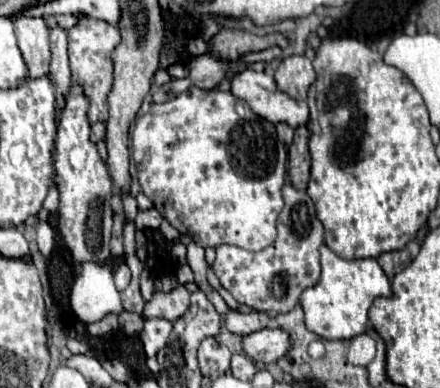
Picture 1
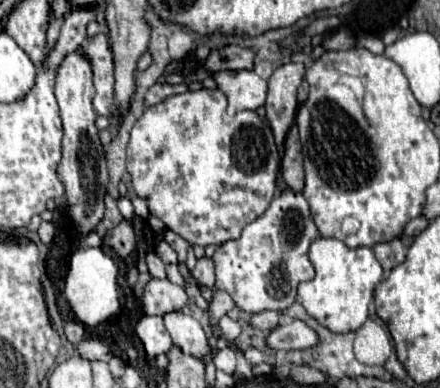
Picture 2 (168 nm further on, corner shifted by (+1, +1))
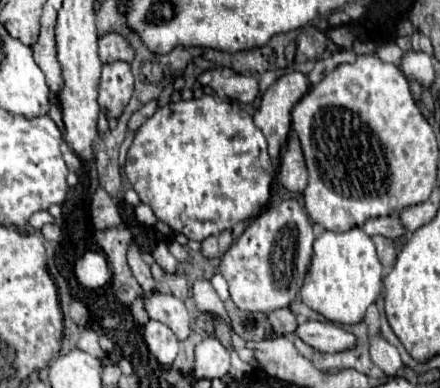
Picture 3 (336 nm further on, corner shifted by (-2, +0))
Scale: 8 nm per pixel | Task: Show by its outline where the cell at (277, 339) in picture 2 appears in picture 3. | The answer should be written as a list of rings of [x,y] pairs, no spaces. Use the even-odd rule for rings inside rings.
[[[306,321],[296,327],[296,337],[322,353],[336,353],[354,347],[356,337],[330,321]]]

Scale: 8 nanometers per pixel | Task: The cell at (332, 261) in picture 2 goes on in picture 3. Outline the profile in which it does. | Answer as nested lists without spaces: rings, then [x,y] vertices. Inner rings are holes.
[[[362,229],[346,233],[324,231],[314,241],[314,259],[300,289],[300,299],[328,321],[340,325],[354,325],[364,319],[366,309],[382,293],[382,263],[378,261],[372,239]]]

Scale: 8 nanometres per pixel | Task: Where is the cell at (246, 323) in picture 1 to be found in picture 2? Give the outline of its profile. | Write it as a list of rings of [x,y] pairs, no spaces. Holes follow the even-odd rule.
[[[267,310],[267,312],[259,312],[259,314],[255,314],[255,316],[251,316],[251,326],[255,326],[255,328],[259,328],[259,330],[273,330],[273,328],[277,328],[277,324],[279,324],[279,312],[273,312],[273,310]]]

